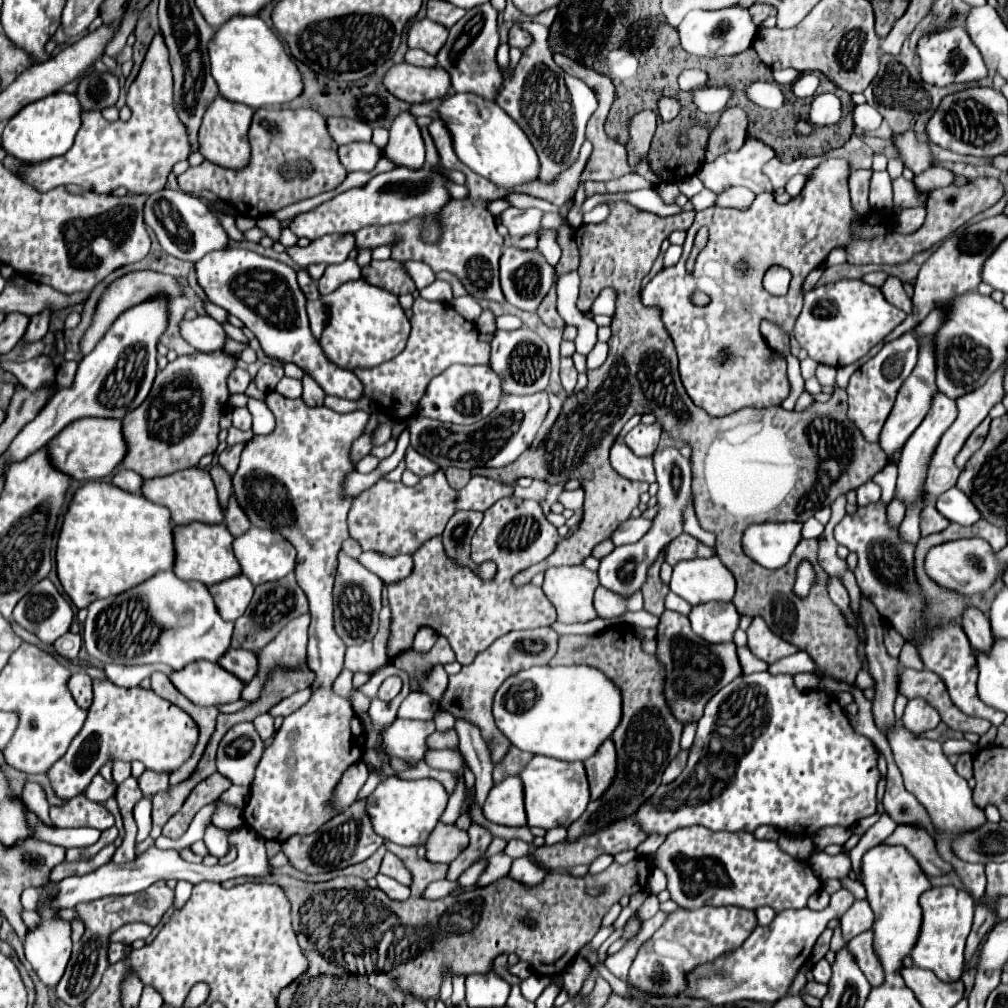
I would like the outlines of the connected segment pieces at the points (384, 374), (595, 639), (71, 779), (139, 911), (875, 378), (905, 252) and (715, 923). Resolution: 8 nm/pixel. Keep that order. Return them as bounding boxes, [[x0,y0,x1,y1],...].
[[355,296,491,420],[549,624,683,838],[47,680,199,802],[55,882,173,1006],[847,332,919,442],[641,158,1005,418],[627,906,757,996]]

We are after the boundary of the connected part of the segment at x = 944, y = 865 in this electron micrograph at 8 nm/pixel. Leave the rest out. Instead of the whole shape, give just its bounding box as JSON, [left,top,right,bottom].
[883,826,953,876]

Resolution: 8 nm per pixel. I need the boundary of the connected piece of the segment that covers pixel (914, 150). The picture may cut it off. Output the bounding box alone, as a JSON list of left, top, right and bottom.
[895,132,933,174]

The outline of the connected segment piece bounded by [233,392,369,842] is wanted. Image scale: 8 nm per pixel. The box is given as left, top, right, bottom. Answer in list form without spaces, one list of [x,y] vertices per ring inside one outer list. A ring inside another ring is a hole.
[[[277,392],[267,394],[267,406],[277,418],[277,426],[269,436],[253,436],[241,454],[241,464],[237,474],[233,476],[233,488],[239,504],[249,516],[251,524],[285,524],[277,526],[277,532],[289,540],[297,550],[297,566],[295,576],[297,584],[309,598],[311,626],[309,626],[309,644],[307,644],[307,666],[315,672],[315,682],[311,686],[311,698],[291,716],[283,720],[279,734],[273,738],[271,746],[265,750],[257,772],[255,782],[251,784],[251,798],[243,808],[245,824],[257,830],[261,838],[285,842],[295,834],[313,834],[325,822],[339,814],[333,804],[333,792],[343,772],[357,764],[363,758],[365,748],[365,728],[361,720],[355,716],[347,698],[333,692],[333,682],[343,670],[345,644],[337,636],[333,628],[333,582],[337,568],[337,552],[341,550],[341,542],[349,538],[347,530],[347,512],[351,508],[351,498],[341,496],[343,478],[355,470],[355,464],[349,460],[349,448],[355,438],[363,434],[363,428],[369,420],[367,412],[349,412],[339,414],[331,408],[319,406],[309,408],[301,398],[285,398]]]

